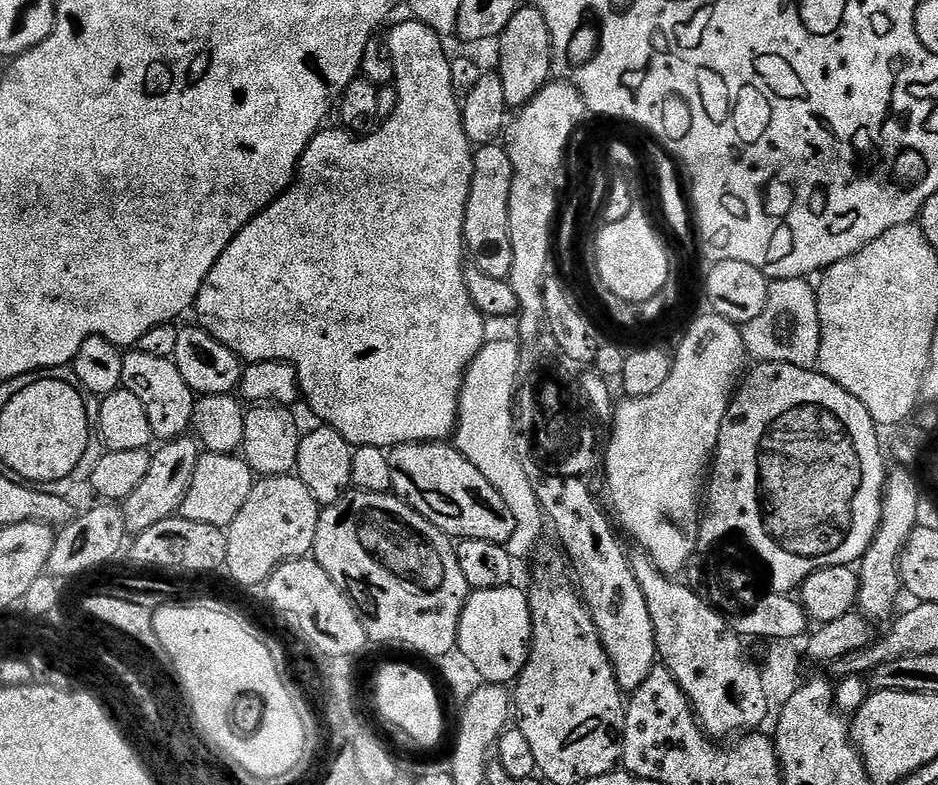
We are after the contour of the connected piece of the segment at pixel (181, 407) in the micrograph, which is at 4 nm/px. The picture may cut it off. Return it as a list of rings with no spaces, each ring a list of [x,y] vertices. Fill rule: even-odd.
[[[139,350],[124,352],[122,362],[122,386],[130,390],[130,394],[138,397],[146,410],[146,418],[150,418],[150,430],[157,441],[177,440],[191,429],[194,406],[198,399],[195,392],[186,386],[182,373],[173,360],[157,358],[154,354],[146,354]]]

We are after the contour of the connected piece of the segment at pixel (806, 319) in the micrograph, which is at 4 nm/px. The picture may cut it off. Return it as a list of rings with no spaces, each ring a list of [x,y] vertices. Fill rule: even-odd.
[[[782,278],[769,283],[766,294],[766,306],[762,306],[762,314],[749,324],[743,325],[744,350],[753,361],[761,364],[789,364],[799,368],[815,369],[820,363],[820,319],[818,318],[818,302],[816,288],[808,285],[805,278]]]

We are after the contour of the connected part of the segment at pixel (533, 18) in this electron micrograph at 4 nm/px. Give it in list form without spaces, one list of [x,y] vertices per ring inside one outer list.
[[[531,4],[518,8],[514,17],[507,23],[506,30],[499,36],[501,60],[498,73],[505,88],[505,102],[511,109],[519,109],[536,96],[539,89],[552,76],[552,39],[545,16]]]

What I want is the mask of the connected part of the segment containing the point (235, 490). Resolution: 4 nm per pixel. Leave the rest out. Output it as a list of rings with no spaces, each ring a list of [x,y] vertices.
[[[204,452],[190,482],[190,490],[186,490],[179,515],[190,522],[206,522],[210,526],[227,529],[234,518],[238,518],[238,510],[246,506],[253,483],[252,467],[239,455],[223,456],[217,452]]]

